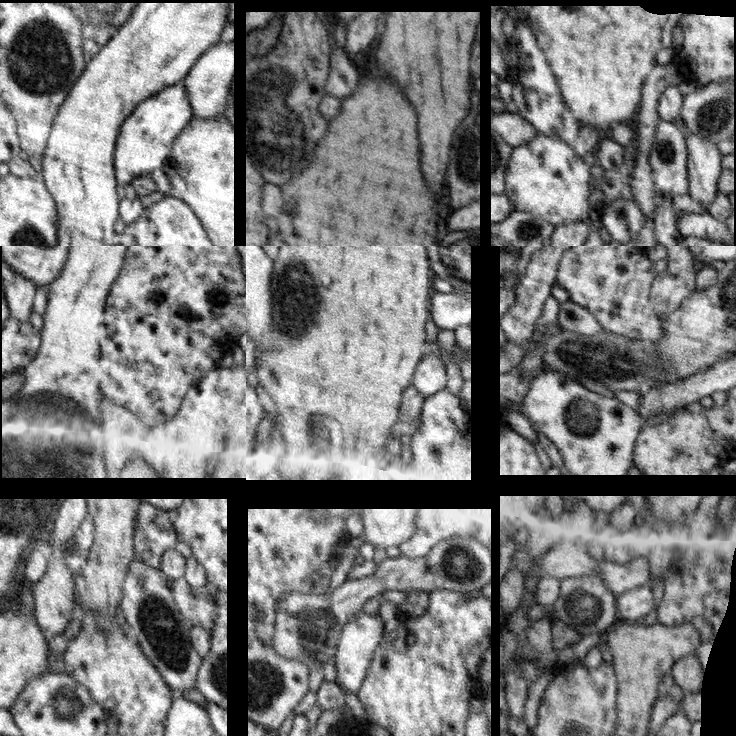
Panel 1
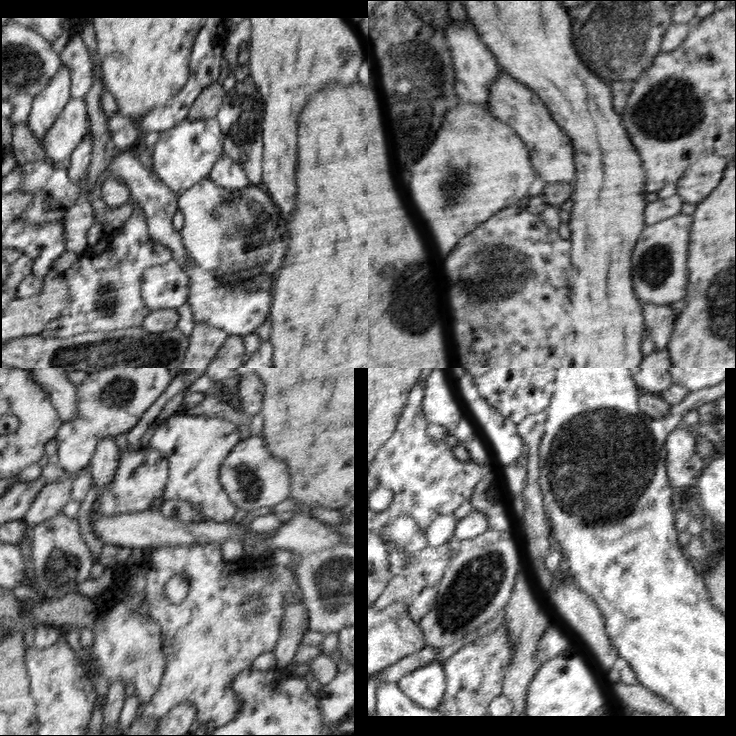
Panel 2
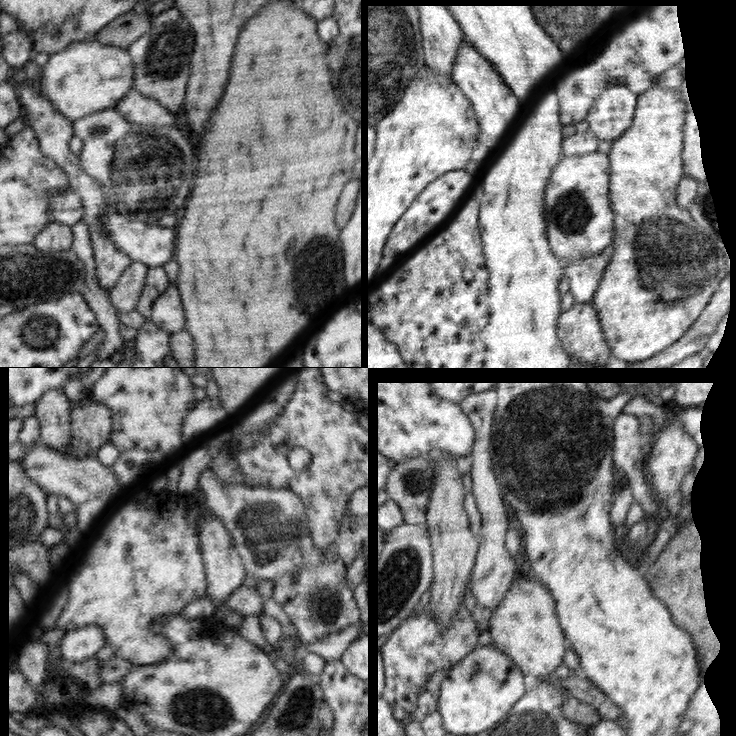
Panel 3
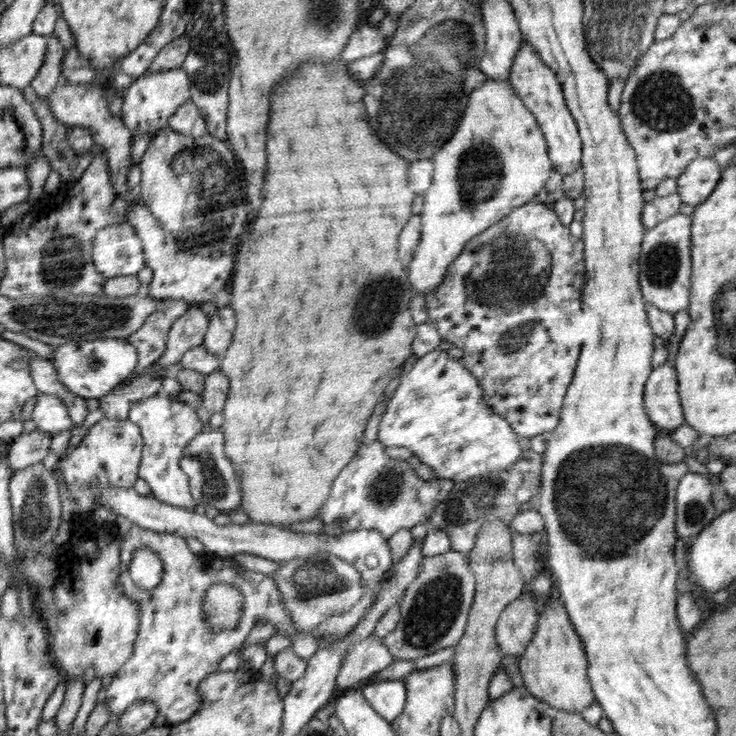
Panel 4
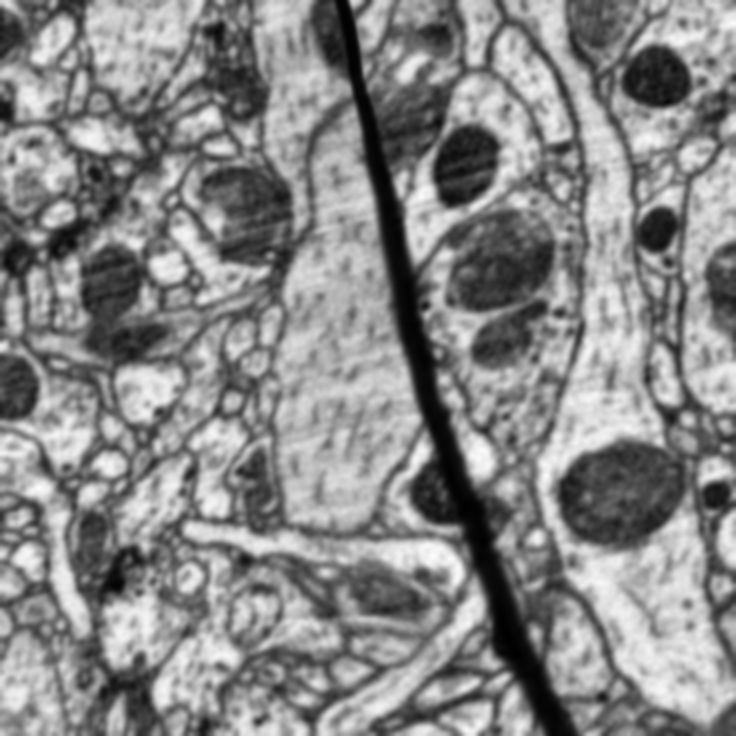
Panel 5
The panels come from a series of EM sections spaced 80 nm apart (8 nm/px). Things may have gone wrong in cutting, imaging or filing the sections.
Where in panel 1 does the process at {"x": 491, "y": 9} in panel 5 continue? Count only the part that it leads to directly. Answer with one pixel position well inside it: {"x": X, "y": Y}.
{"x": 206, "y": 85}

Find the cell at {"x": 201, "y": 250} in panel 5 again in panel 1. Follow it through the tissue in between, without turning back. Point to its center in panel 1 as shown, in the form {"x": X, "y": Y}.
{"x": 448, "y": 310}

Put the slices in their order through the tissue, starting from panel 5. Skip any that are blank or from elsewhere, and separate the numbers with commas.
5, 4, 2, 3, 1

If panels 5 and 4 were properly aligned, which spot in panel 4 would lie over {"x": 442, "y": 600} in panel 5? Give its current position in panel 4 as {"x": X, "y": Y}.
{"x": 369, "y": 582}

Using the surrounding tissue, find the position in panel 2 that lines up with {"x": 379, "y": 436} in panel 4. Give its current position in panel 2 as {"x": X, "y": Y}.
{"x": 425, "y": 411}

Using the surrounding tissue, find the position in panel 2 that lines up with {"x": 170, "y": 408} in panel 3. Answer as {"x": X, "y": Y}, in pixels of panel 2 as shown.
{"x": 219, "y": 454}

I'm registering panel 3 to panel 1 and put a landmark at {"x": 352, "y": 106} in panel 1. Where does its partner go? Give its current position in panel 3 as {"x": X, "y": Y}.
{"x": 310, "y": 23}

